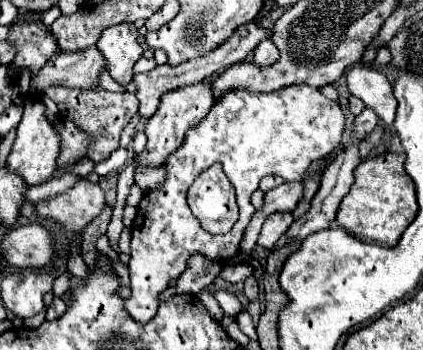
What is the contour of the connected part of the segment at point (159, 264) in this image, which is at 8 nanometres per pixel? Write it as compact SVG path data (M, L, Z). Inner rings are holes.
M304 83L278 89L274 93L250 93L232 89L222 93L210 113L186 131L186 141L170 157L166 157L166 179L156 189L144 193L138 205L136 225L132 229L132 259L130 285L132 297L126 299L128 313L142 323L148 323L158 309L158 295L168 287L170 279L180 277L192 255L204 255L226 263L240 253L240 241L248 227L254 207L250 195L266 175L278 175L284 181L298 181L306 167L320 157L326 157L340 141L344 131L344 113L340 105L326 99L320 89ZM220 163L230 183L236 187L240 219L226 235L208 235L190 215L186 191L194 179L210 165Z

